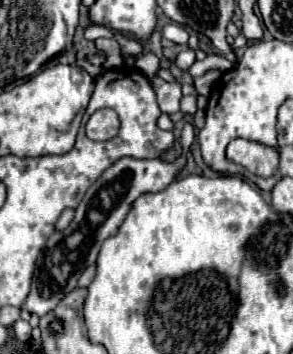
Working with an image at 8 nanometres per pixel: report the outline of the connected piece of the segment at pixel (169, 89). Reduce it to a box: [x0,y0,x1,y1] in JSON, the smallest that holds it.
[150,76,182,114]

